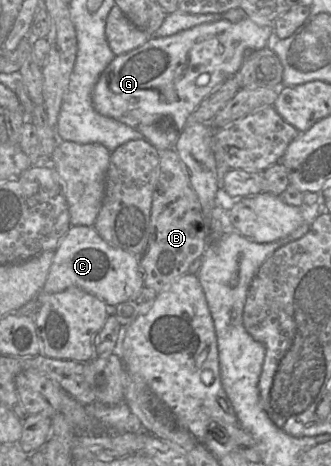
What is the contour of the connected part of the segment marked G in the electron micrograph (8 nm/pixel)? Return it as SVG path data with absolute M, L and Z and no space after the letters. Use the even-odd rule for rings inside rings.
M250 18L238 23L220 20L195 26L168 37L149 37L140 47L115 56L99 77L93 91L95 110L139 131L157 150L174 148L189 115L221 83L234 76L247 53L266 48L273 33L272 25L258 25Z

